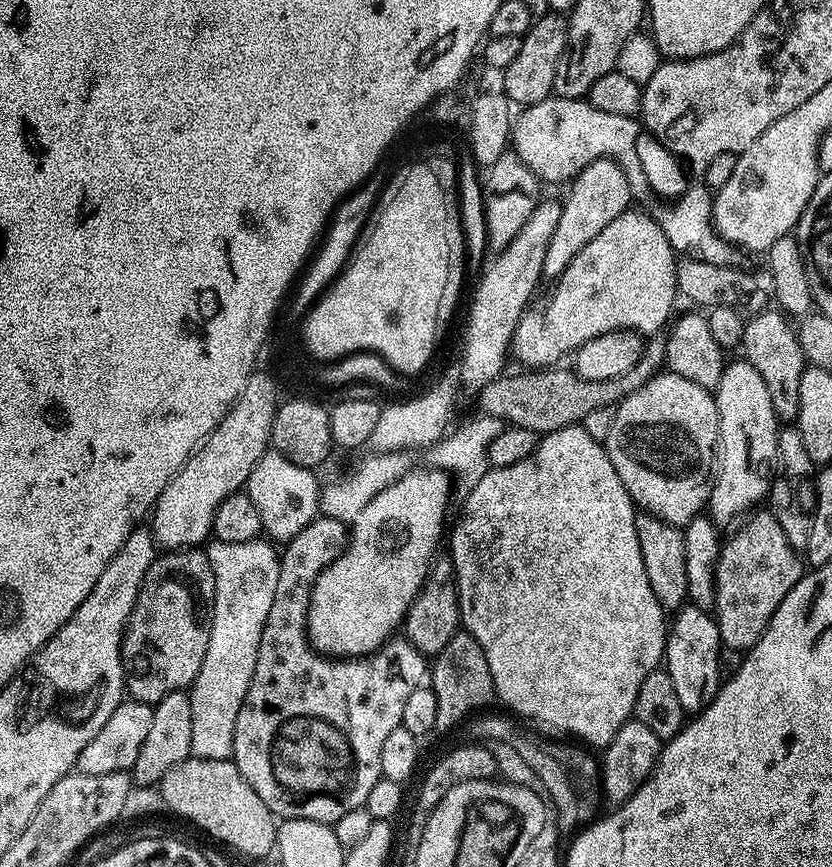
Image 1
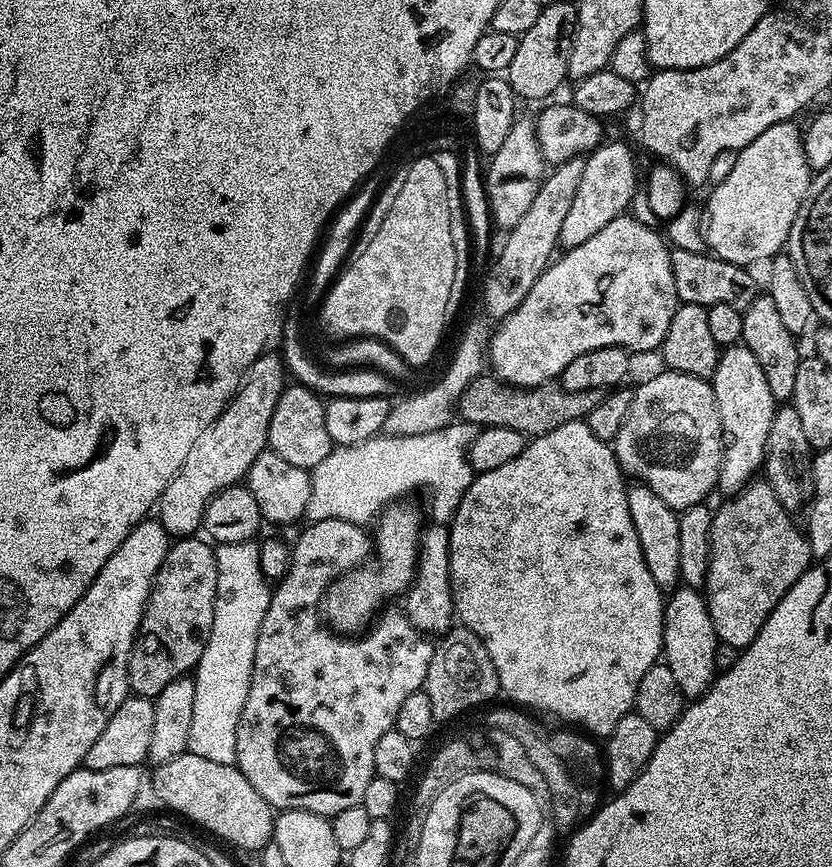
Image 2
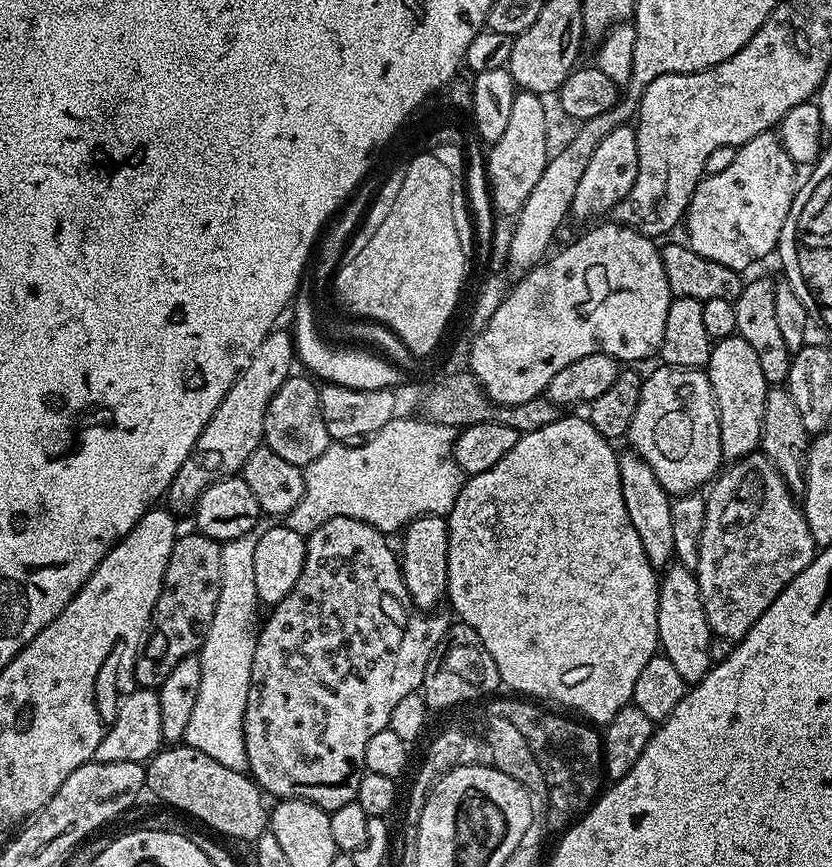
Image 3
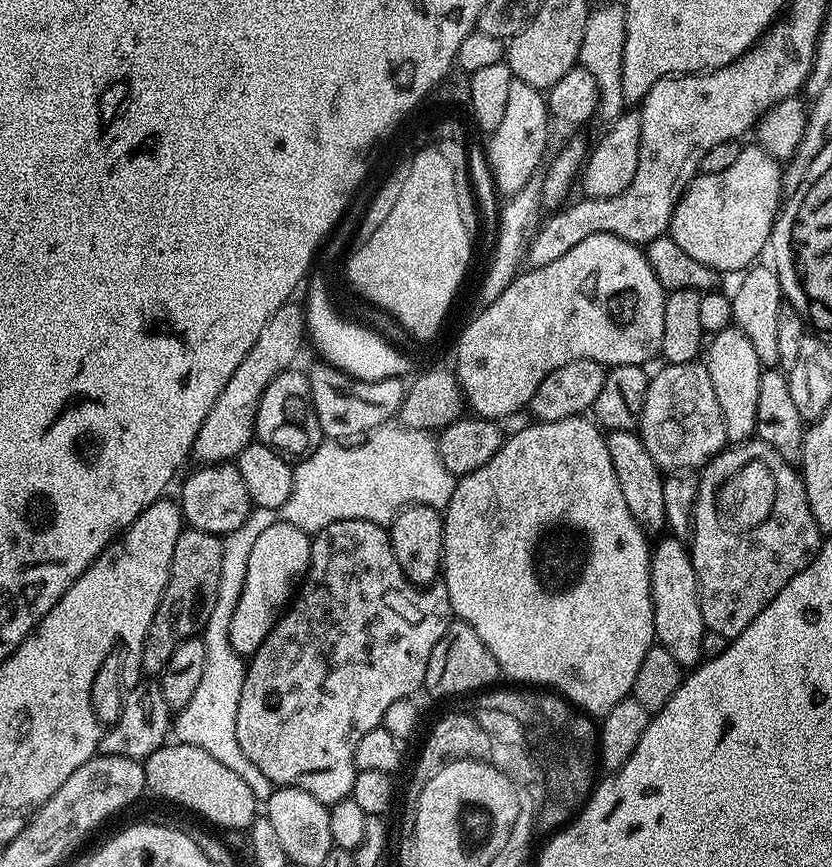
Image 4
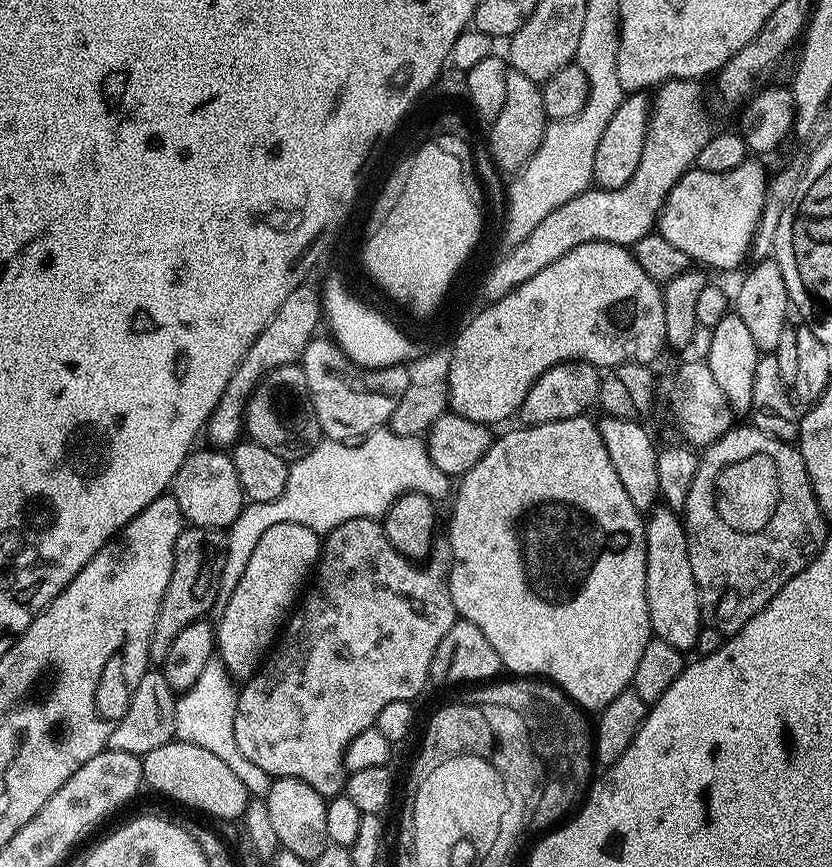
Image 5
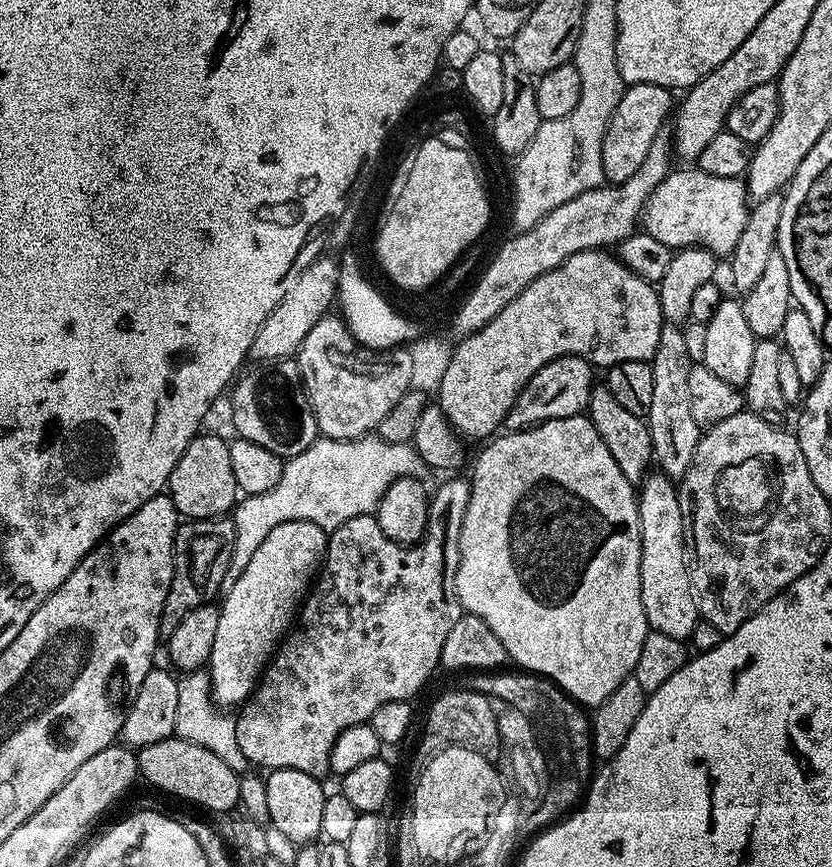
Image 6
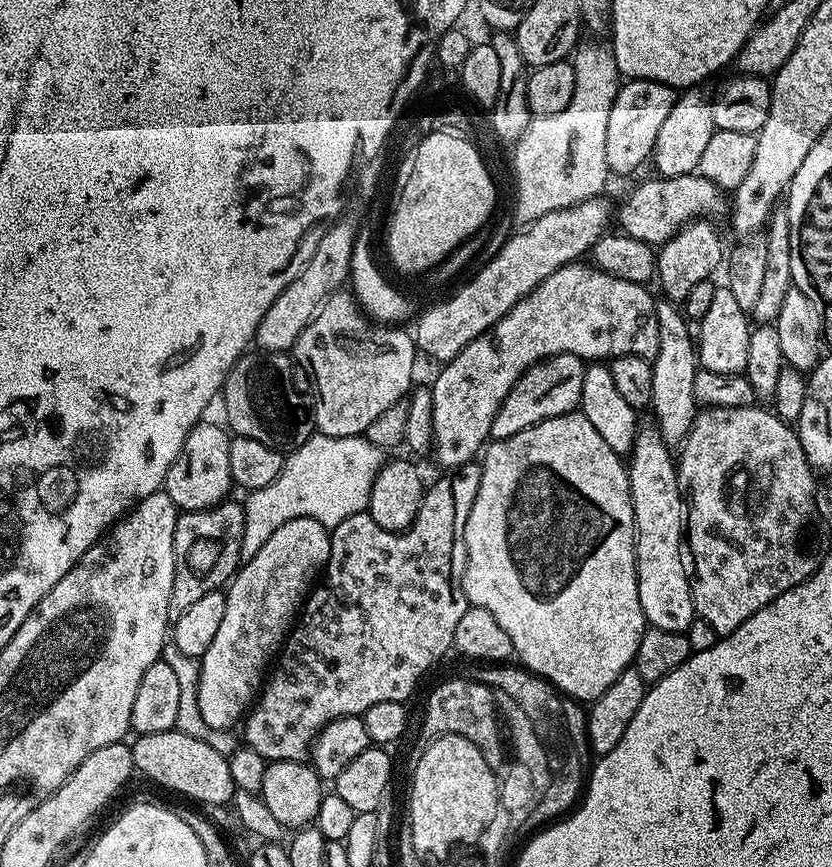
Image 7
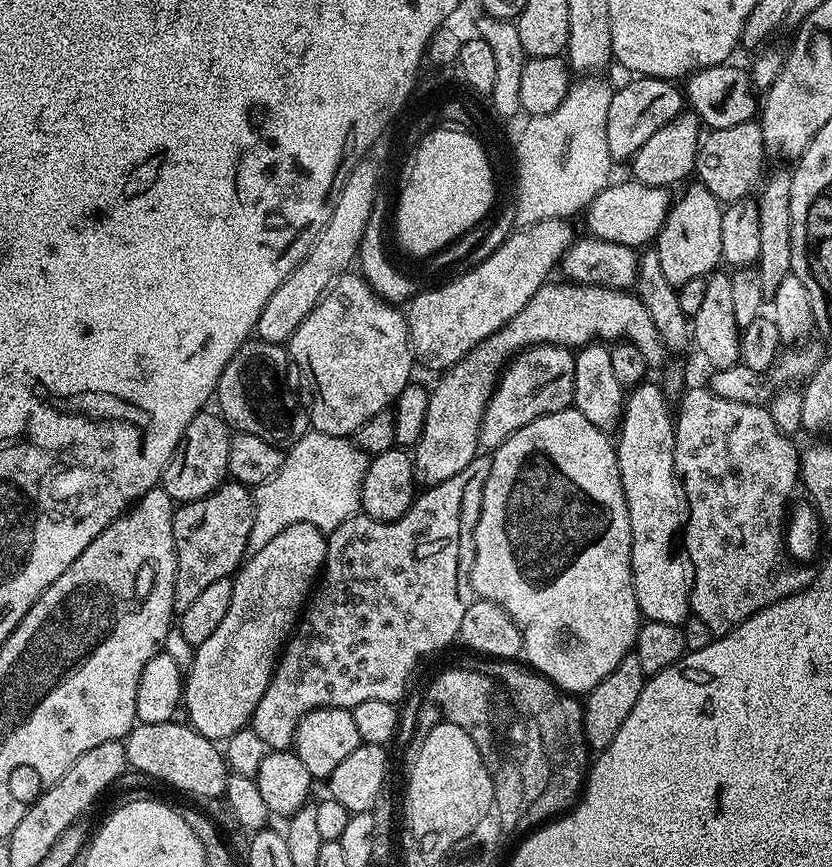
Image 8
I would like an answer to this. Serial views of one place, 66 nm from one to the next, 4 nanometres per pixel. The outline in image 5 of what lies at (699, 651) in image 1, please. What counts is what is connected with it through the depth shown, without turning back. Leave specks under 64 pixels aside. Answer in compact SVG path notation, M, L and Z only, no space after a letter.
M667 506L653 507L646 516L644 537L646 602L653 637L662 642L670 642L670 646L674 646L680 652L691 653L698 642L702 621L698 586L694 582L694 570L690 570L690 550L688 534L684 531L684 521Z

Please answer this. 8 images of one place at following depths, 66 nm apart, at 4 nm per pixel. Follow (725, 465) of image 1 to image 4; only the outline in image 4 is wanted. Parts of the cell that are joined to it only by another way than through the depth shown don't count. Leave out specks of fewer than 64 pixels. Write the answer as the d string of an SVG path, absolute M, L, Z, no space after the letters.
M735 326L715 333L707 341L706 355L702 363L710 374L710 386L714 386L714 394L722 410L729 441L743 442L753 439L758 414L758 382L762 365L758 354L754 354L754 345L750 343L750 338L746 338L746 334L742 334L742 330Z

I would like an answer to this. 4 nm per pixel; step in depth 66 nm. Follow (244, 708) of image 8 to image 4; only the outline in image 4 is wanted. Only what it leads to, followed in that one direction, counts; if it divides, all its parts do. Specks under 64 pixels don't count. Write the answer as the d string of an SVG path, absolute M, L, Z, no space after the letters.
M277 519L254 542L250 549L250 562L246 562L246 582L242 586L242 594L238 598L238 606L234 606L234 618L230 618L228 637L239 656L250 658L262 646L262 642L270 634L276 621L284 615L298 585L308 575L310 550L312 549L312 536L301 525L291 524L285 520Z

